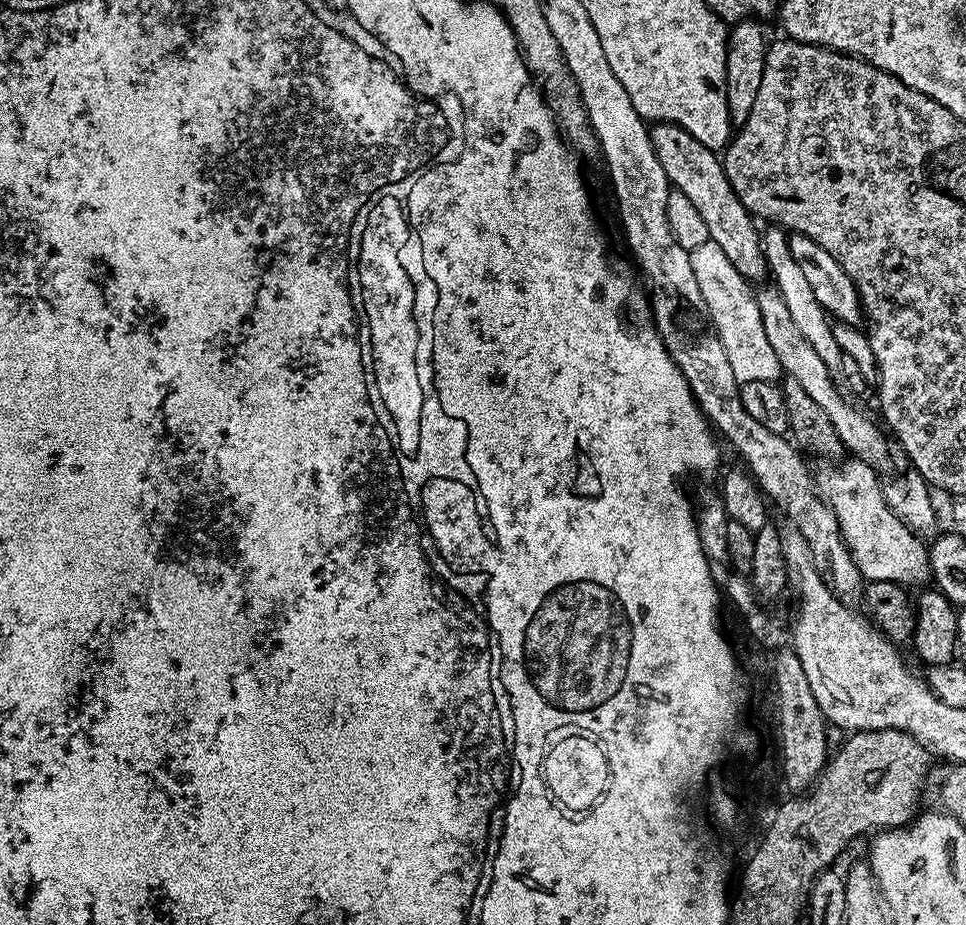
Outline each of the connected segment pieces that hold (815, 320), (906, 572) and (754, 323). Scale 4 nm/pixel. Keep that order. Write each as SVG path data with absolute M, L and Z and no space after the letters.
M768 226L763 229L762 241L767 275L774 287L782 294L782 302L786 302L789 313L794 317L795 324L798 325L798 331L804 335L806 342L810 342L810 346L814 346L818 358L822 358L822 362L826 362L826 370L830 370L832 377L839 377L844 351L841 350L834 338L833 321L830 319L829 313L825 312L824 307L818 302L818 298L814 298L814 289L808 285L798 262L794 262L794 254L790 254L788 238L789 233L779 226Z
M849 457L843 462L821 461L814 470L816 492L823 501L830 506L835 517L838 518L840 532L847 548L855 559L855 564L860 570L861 577L865 581L894 581L905 587L913 587L912 584L925 585L931 581L931 568L929 566L929 554L927 543L917 533L904 524L900 518L889 508L885 500L882 482L877 478L875 467L865 463L859 457Z
M710 239L702 242L702 246L694 246L690 252L690 266L694 270L698 290L702 290L704 312L712 319L711 331L726 349L726 358L730 358L734 378L738 378L741 385L746 382L779 381L782 369L778 354L774 354L766 338L753 285L734 268L722 247Z

